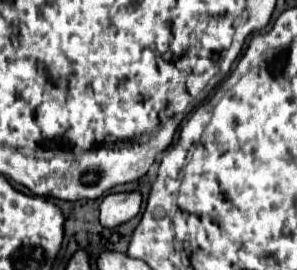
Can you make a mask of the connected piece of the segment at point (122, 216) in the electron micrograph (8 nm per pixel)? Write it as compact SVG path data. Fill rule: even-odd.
M120 192L108 194L100 204L100 224L104 228L116 228L128 220L132 220L142 206L140 192Z

